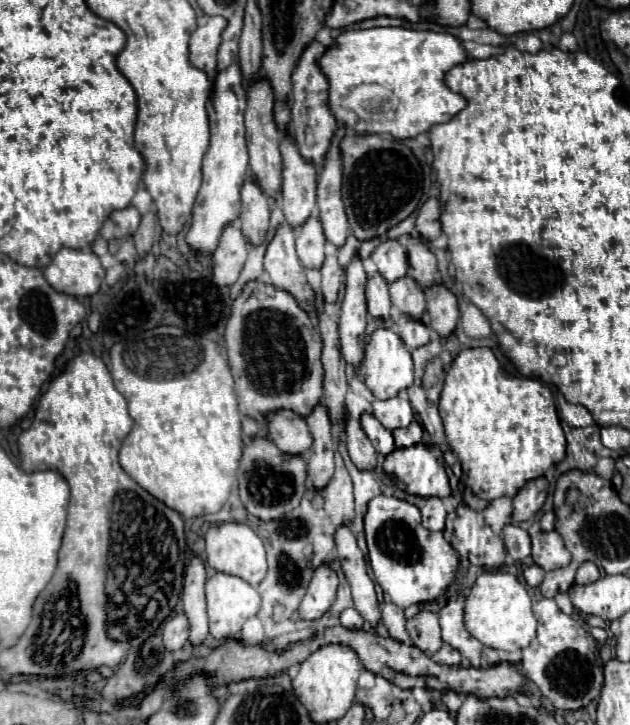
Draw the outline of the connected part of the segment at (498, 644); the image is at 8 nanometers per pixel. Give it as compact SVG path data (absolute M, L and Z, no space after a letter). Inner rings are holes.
M483 572L465 600L465 628L483 646L515 652L535 638L537 618L531 612L531 598L525 586L507 572Z

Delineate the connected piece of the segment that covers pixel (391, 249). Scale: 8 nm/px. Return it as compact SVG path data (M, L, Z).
M387 238L383 240L371 254L373 262L377 264L381 276L387 280L387 282L395 282L399 276L405 276L407 274L407 268L409 268L409 262L407 262L407 252L405 248L401 246L399 240L395 238Z

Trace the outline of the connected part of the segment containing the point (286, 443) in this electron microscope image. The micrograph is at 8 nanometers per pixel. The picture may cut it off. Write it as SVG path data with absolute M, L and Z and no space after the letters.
M275 410L265 414L265 426L269 438L281 452L287 454L305 454L311 446L311 432L305 424L305 418L293 410Z

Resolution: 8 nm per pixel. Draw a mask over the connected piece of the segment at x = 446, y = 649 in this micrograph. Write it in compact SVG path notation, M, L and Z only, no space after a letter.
M443 642L443 646L431 654L431 658L437 662L437 664L459 664L461 662L461 654L451 648L447 642Z

